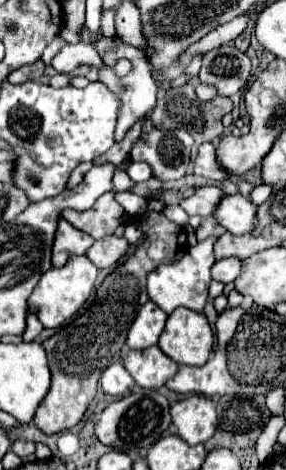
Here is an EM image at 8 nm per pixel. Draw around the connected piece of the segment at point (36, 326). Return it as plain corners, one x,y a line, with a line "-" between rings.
28,314
26,329
22,335
23,341
31,342
33,341
40,332
44,329
41,322
38,320
36,314

